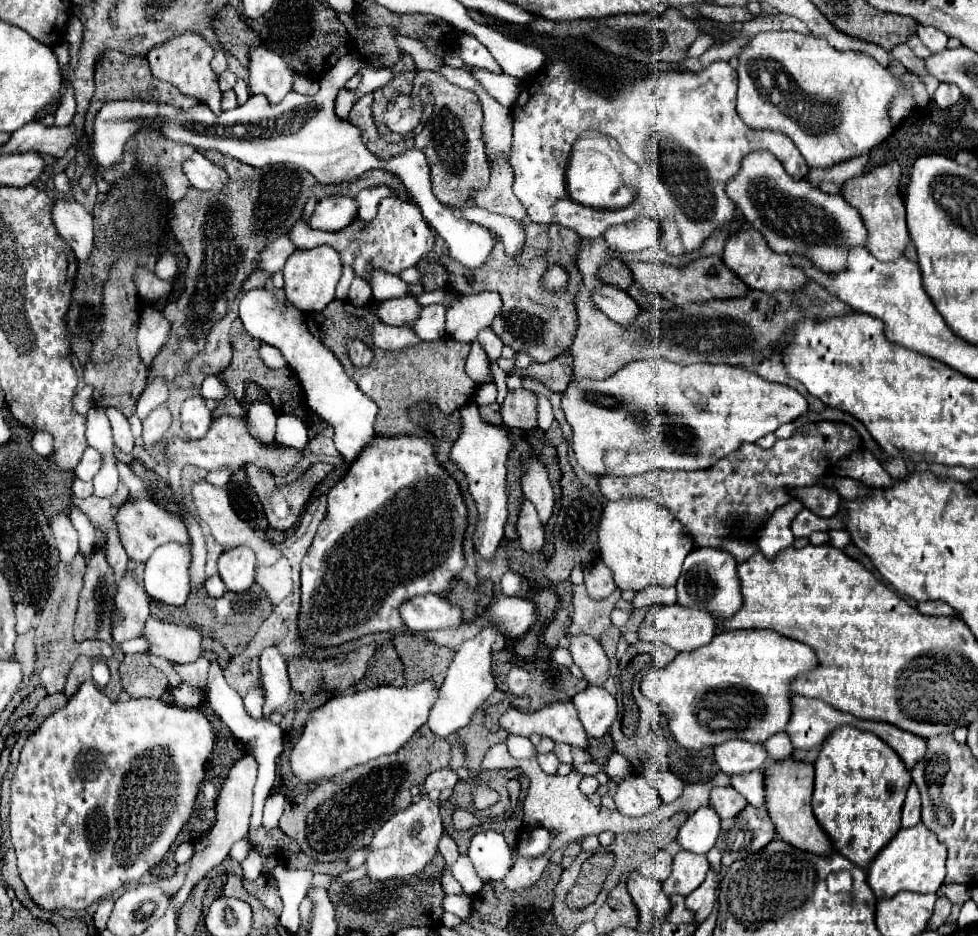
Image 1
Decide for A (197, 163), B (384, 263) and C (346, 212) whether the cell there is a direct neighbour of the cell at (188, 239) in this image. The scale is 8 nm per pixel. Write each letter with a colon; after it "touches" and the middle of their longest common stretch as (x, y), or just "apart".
A: touches (223, 168)
B: touches (403, 199)
C: touches (337, 195)

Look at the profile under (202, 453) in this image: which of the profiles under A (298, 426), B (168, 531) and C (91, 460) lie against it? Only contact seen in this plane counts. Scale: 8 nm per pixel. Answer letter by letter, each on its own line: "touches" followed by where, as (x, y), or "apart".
A: touches (288, 445)
B: apart
C: apart

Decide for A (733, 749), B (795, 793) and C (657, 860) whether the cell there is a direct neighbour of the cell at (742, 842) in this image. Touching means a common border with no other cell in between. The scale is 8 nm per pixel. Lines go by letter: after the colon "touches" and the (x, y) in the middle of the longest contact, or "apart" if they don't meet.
A: apart
B: touches (772, 821)
C: apart

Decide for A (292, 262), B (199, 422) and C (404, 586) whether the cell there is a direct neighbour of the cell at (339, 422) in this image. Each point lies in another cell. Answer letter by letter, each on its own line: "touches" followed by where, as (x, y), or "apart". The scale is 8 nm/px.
A: touches (294, 306)
B: apart
C: touches (362, 450)

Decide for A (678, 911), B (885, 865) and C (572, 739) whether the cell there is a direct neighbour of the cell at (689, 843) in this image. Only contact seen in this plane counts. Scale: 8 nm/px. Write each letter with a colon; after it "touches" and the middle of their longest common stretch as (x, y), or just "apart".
A: apart
B: apart
C: apart

